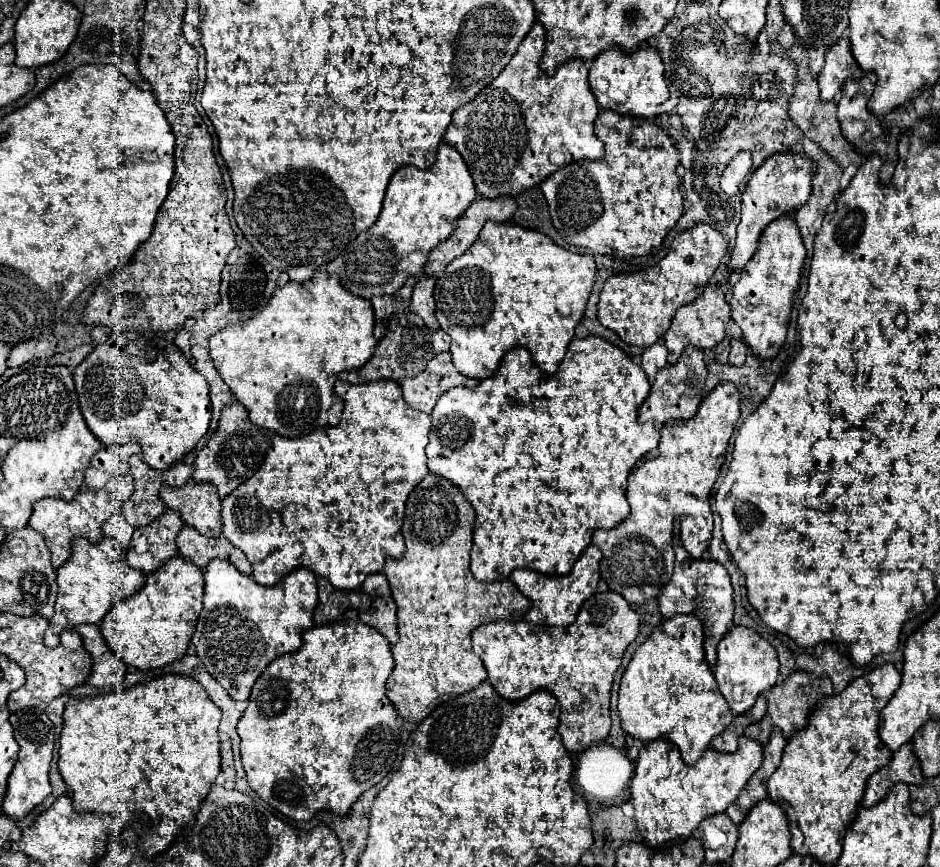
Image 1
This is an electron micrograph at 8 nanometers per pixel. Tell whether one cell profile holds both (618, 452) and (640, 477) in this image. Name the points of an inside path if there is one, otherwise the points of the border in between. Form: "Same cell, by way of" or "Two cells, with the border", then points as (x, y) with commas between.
Two cells, with the border (618, 527), (630, 516), (630, 506), (625, 496), (629, 474), (638, 465), (641, 458), (657, 449), (660, 440), (659, 428)

